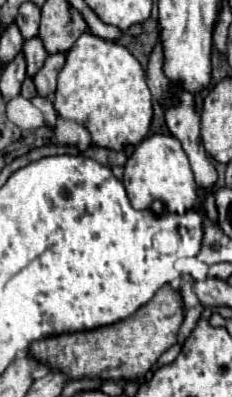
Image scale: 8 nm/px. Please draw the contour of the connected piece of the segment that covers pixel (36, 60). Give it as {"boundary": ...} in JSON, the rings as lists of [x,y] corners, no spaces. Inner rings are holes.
{"boundary":[[[34,37],[34,39],[28,39],[24,43],[24,53],[26,53],[26,65],[28,65],[28,75],[34,75],[46,61],[48,57],[48,51],[44,49],[44,43],[42,39]]]}

